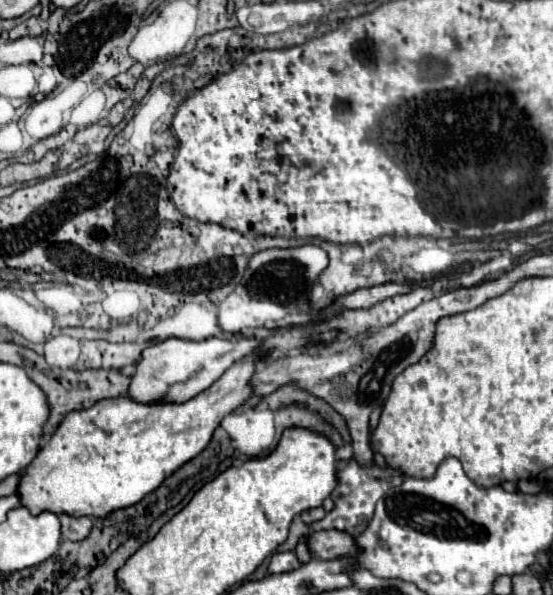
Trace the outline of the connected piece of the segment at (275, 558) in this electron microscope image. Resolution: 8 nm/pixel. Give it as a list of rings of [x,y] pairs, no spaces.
[[[291,551],[291,553],[273,553],[271,555],[271,561],[269,561],[269,569],[267,573],[269,575],[277,575],[277,573],[287,573],[287,571],[293,571],[297,569],[301,563],[297,559],[297,555]]]

